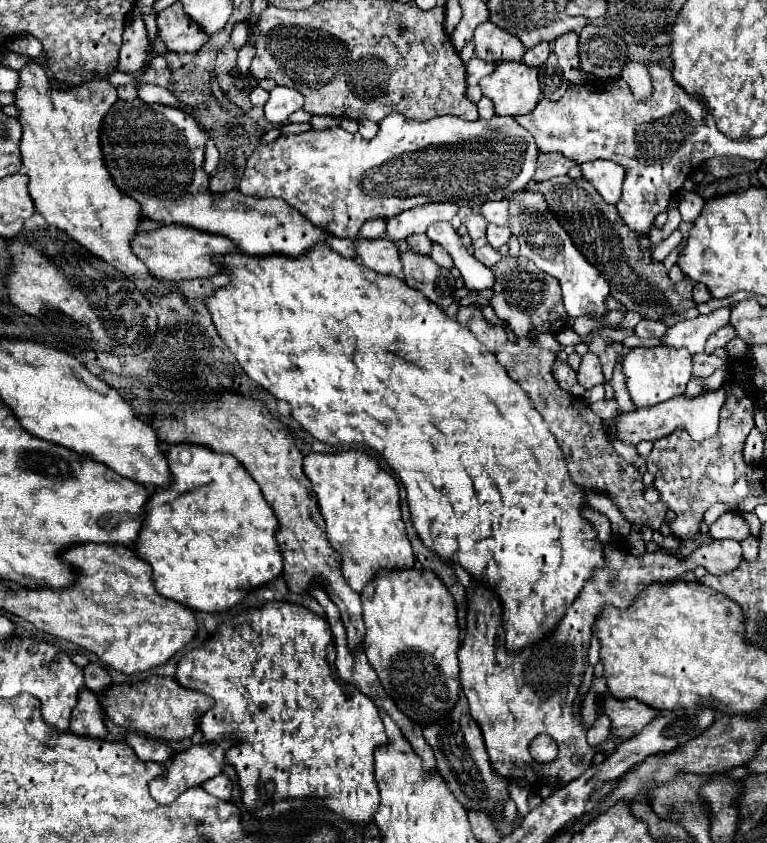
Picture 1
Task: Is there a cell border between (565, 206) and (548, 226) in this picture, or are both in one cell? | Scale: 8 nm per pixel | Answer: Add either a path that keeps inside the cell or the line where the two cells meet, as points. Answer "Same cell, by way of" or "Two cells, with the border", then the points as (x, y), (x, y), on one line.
Two cells, with the border (528, 190), (530, 193), (544, 196), (547, 210), (554, 214), (555, 218), (558, 218), (563, 230), (566, 230), (571, 242), (580, 251)

